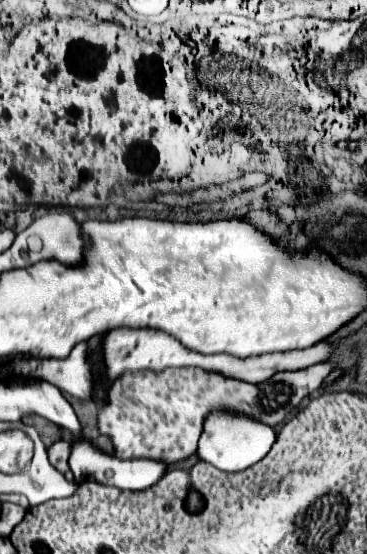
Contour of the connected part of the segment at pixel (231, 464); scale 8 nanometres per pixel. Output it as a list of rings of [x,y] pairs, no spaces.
[[[213,412],[203,426],[203,434],[199,440],[199,458],[223,472],[241,472],[259,462],[261,458],[265,458],[273,442],[275,442],[274,429],[261,422],[245,416],[235,416],[229,412]]]

